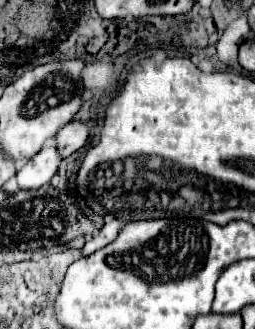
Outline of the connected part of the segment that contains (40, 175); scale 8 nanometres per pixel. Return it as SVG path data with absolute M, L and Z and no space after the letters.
M46 144L36 156L32 156L32 160L28 160L20 168L20 172L16 176L18 186L22 190L44 186L56 174L60 162L62 162L62 156L60 156L56 144Z

